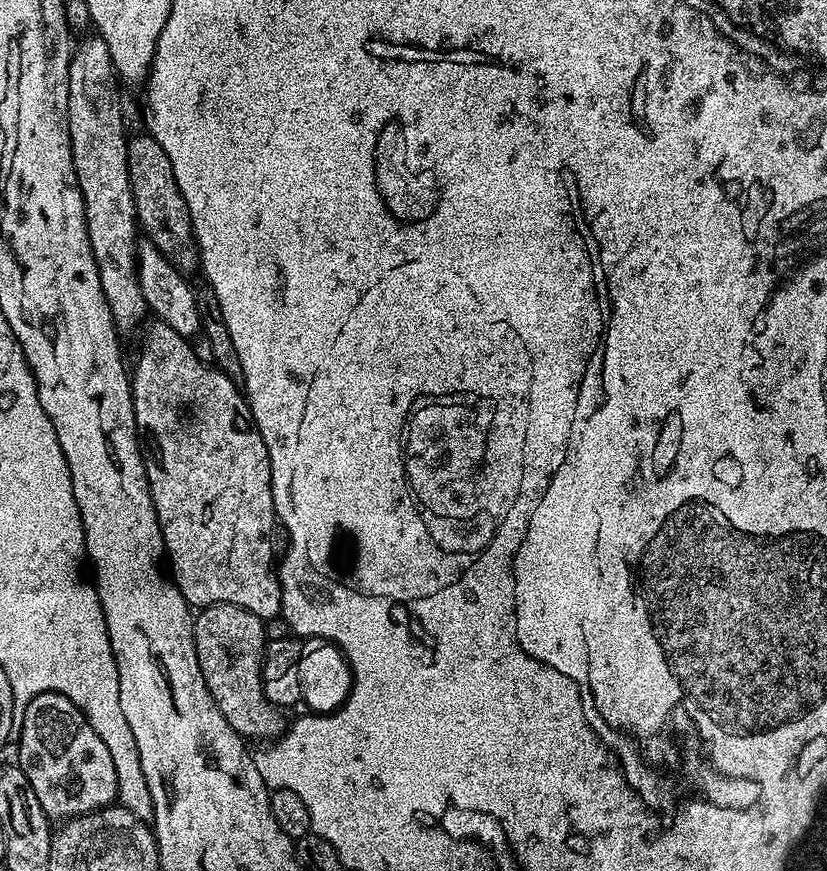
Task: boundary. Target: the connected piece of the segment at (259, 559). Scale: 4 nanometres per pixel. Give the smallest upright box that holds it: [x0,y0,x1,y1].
[130,322,282,622]

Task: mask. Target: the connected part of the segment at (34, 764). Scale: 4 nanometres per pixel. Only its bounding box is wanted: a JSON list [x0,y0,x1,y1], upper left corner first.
[18,692,118,822]

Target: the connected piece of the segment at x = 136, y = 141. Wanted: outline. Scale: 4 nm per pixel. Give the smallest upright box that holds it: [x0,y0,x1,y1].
[128,134,200,274]

